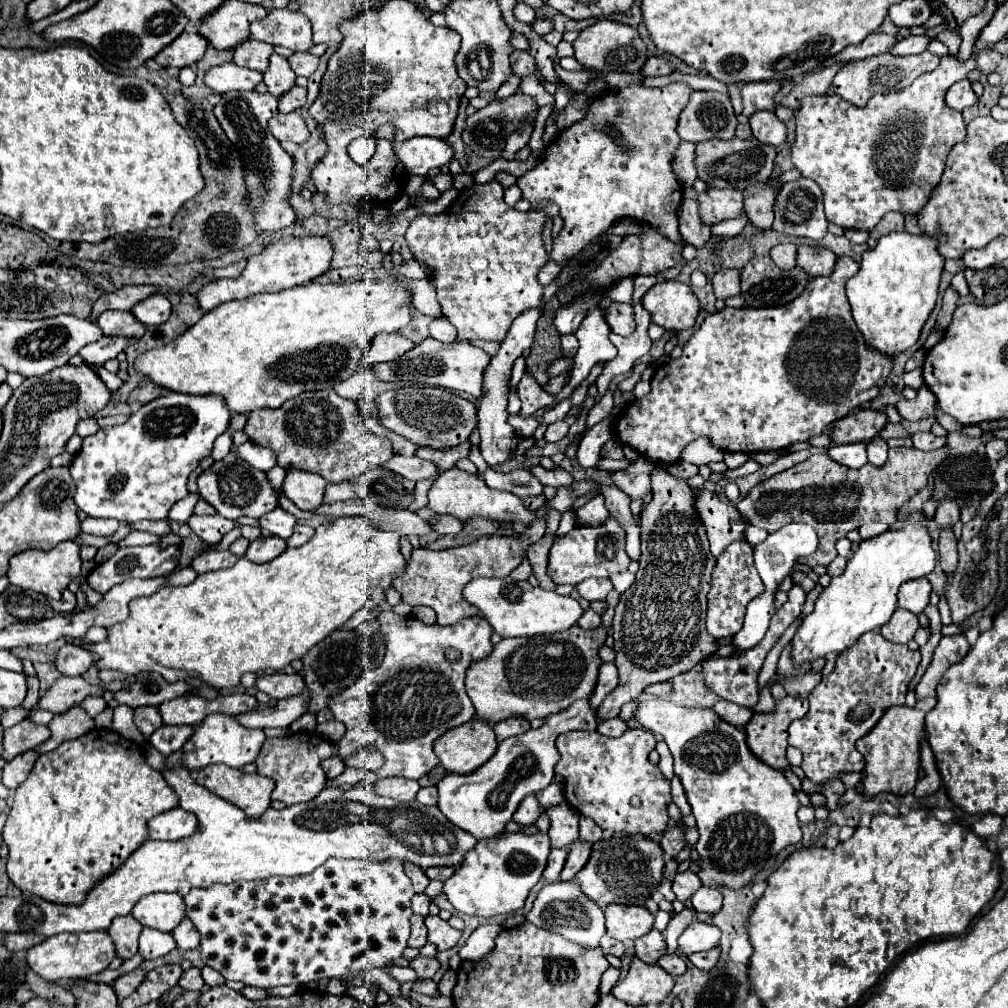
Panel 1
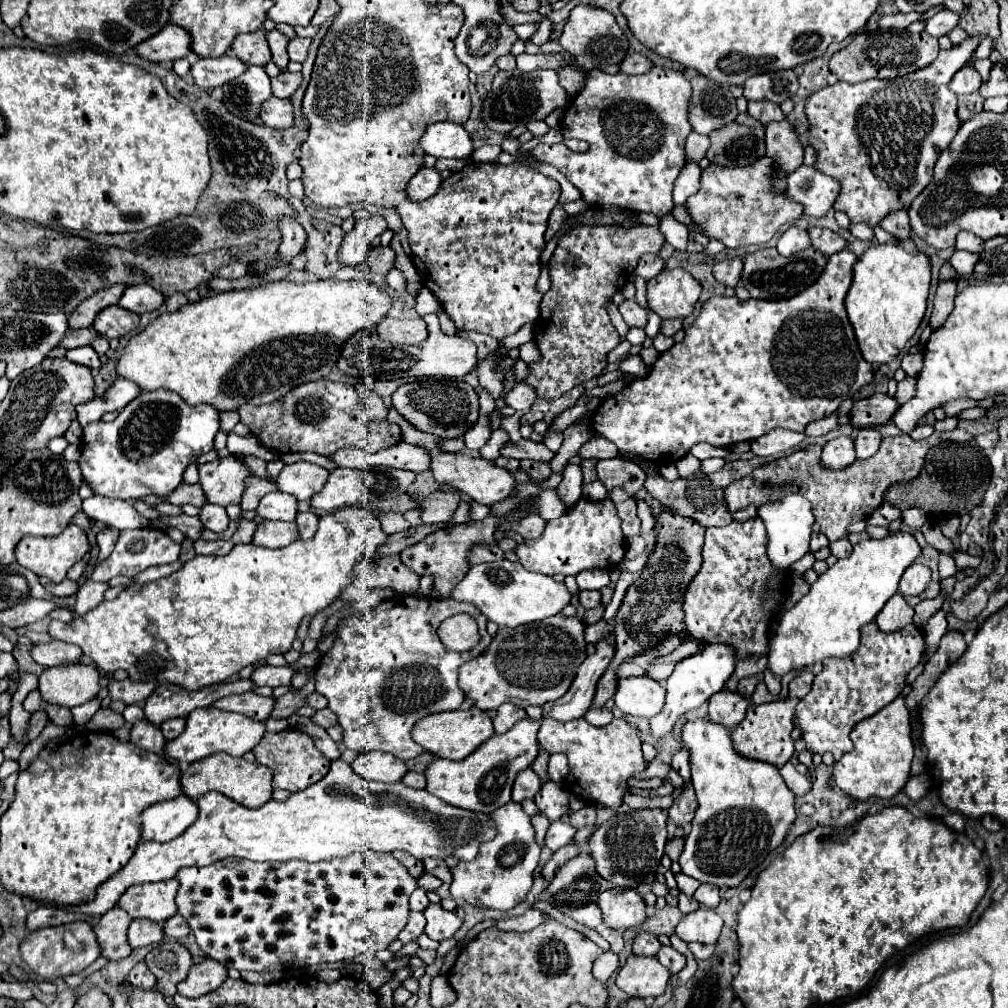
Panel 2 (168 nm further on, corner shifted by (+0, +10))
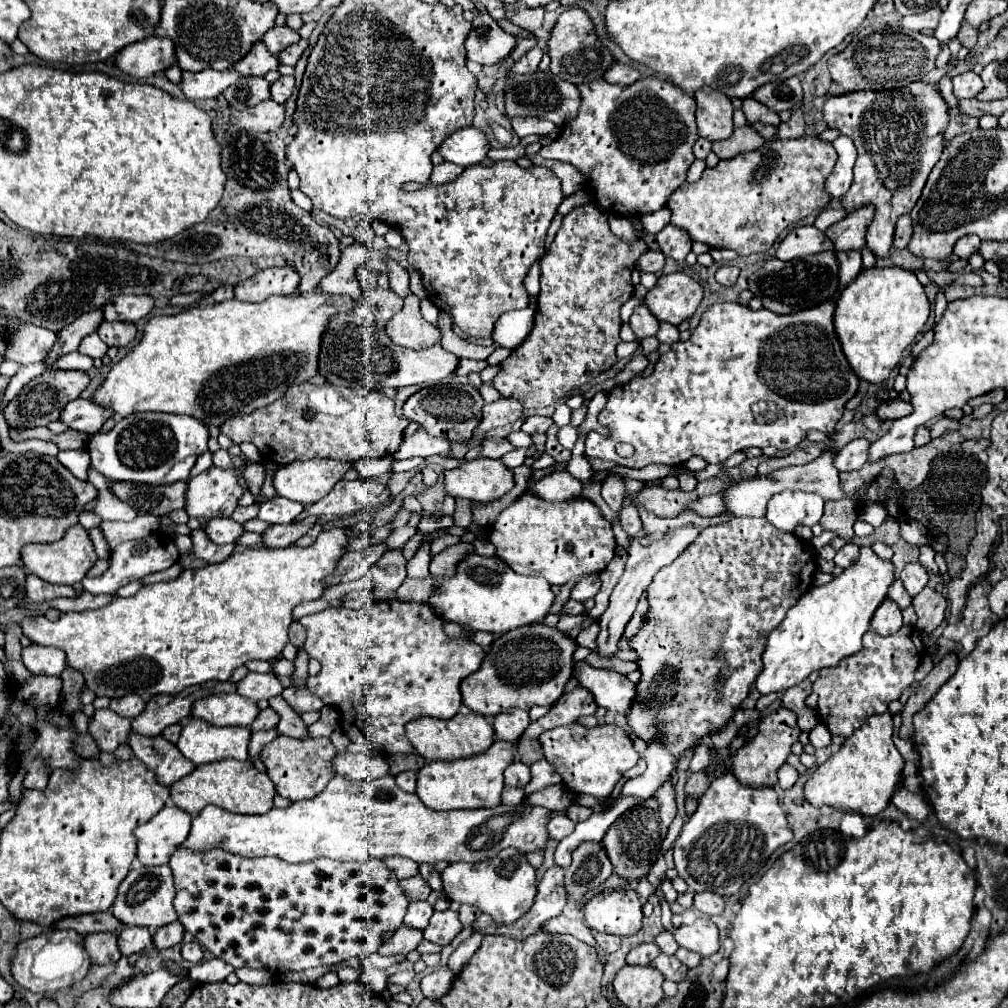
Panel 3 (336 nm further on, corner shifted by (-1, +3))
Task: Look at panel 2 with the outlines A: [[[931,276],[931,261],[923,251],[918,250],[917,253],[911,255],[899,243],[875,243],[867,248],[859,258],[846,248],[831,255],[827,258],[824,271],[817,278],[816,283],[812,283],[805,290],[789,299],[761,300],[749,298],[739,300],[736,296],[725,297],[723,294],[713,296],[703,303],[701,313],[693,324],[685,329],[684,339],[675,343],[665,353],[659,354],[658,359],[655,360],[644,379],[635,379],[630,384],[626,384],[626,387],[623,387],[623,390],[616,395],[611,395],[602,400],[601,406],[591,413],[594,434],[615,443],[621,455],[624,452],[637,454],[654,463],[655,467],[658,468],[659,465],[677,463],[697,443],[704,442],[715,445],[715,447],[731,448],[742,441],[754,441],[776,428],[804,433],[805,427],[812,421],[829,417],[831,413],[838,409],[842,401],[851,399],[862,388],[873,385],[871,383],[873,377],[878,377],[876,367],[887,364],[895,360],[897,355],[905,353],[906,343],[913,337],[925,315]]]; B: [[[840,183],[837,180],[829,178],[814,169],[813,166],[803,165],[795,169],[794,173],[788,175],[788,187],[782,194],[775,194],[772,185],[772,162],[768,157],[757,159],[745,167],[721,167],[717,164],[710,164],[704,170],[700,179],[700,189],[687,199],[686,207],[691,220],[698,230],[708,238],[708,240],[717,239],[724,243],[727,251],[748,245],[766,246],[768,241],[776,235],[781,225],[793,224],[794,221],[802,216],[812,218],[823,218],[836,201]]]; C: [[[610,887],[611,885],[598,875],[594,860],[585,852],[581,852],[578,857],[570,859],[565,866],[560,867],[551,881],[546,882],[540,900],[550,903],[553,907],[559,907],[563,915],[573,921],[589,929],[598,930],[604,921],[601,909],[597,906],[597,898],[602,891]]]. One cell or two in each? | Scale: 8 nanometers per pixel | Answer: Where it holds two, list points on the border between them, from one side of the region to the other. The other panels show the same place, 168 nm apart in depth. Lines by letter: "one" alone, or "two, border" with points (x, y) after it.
A: two, border (858, 258), (852, 267), (844, 307), (860, 353), (875, 367)
B: two, border (784, 193), (788, 198), (802, 206), (804, 215)
C: one

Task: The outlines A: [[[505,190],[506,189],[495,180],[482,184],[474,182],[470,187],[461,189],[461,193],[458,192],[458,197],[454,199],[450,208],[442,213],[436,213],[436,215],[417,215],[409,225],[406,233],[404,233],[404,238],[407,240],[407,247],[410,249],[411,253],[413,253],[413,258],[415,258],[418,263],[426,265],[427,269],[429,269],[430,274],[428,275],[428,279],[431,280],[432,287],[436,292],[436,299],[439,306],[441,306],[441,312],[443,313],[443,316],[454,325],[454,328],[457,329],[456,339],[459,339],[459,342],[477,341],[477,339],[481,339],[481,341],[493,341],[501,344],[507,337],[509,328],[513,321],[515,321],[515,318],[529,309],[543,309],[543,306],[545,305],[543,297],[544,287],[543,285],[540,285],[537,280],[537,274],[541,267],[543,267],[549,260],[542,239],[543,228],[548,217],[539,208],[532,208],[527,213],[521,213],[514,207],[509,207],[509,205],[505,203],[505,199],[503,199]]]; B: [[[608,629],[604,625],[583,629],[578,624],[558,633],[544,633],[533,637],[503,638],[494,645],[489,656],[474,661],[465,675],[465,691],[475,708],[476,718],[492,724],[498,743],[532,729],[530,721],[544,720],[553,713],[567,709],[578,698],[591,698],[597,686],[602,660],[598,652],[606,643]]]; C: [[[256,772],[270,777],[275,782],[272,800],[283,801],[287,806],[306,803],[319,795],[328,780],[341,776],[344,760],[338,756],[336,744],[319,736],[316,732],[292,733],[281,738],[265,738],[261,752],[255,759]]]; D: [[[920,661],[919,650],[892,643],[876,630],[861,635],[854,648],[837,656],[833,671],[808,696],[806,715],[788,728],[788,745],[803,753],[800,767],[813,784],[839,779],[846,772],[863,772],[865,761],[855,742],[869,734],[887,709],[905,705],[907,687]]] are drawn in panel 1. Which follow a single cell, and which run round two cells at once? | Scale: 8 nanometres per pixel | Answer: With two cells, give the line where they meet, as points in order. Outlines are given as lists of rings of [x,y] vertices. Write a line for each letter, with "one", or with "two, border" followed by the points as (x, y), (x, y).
A: one
B: two, border (529, 721), (513, 716), (492, 724)
C: two, border (337, 756), (325, 757), (320, 762), (320, 767), (327, 780)
D: one

